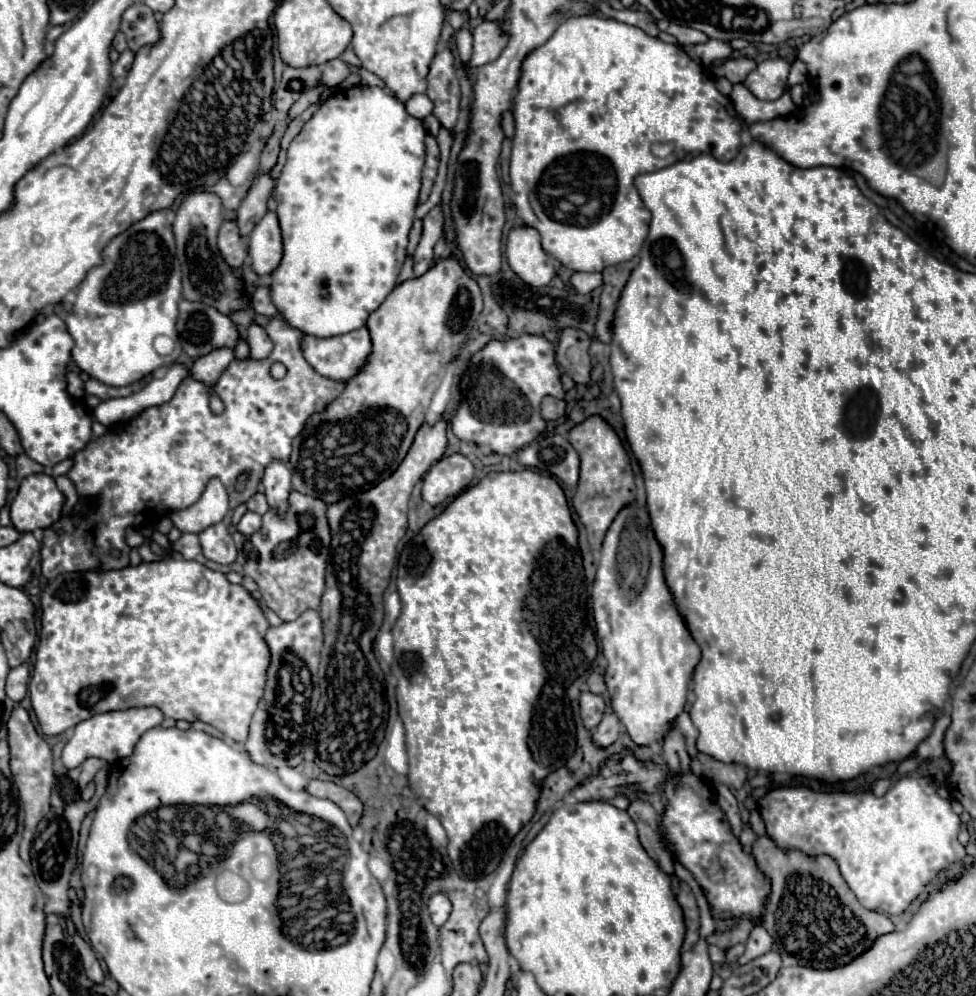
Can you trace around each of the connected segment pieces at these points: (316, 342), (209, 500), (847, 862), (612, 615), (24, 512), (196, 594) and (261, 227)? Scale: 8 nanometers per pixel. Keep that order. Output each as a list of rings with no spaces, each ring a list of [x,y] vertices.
[[[360,328],[360,330],[352,330],[348,334],[340,334],[340,336],[332,336],[332,338],[316,338],[310,334],[304,334],[302,338],[302,354],[306,358],[306,362],[320,374],[326,378],[332,378],[336,382],[348,382],[350,378],[354,378],[366,364],[368,354],[372,352],[372,340],[368,334],[368,328]]]
[[[212,478],[200,496],[200,500],[186,508],[170,514],[172,524],[180,532],[202,532],[204,528],[218,524],[228,512],[228,492],[218,478]]]
[[[904,776],[900,778],[884,796],[874,796],[872,792],[812,792],[808,788],[774,788],[770,790],[764,798],[760,798],[758,802],[760,806],[760,816],[766,824],[766,836],[772,838],[772,842],[776,842],[776,846],[784,848],[784,850],[800,850],[808,856],[820,856],[820,854],[828,854],[830,858],[836,860],[838,868],[840,868],[840,874],[844,876],[846,884],[850,886],[850,890],[856,894],[856,898],[860,900],[860,904],[864,908],[870,908],[870,910],[876,910],[876,912],[886,912],[890,916],[898,916],[902,914],[904,910],[910,908],[910,904],[924,892],[926,884],[932,882],[938,872],[950,868],[954,862],[960,862],[960,842],[958,842],[958,832],[960,832],[960,818],[958,814],[952,812],[948,800],[940,798],[938,792],[932,788],[930,780],[918,776],[918,778],[912,778],[912,776]]]
[[[638,502],[626,504],[604,536],[600,564],[592,588],[592,602],[596,634],[602,640],[602,652],[608,658],[606,686],[612,700],[612,708],[626,726],[630,738],[640,746],[664,738],[670,728],[670,722],[684,710],[688,682],[692,678],[694,666],[700,660],[700,648],[694,642],[682,614],[678,612],[676,600],[664,580],[662,564],[664,552],[650,526],[646,506],[640,506]]]
[[[46,472],[26,476],[10,506],[12,524],[20,532],[50,528],[60,520],[66,496],[58,490],[54,478]]]
[[[164,558],[122,570],[60,574],[42,592],[42,634],[30,680],[32,708],[48,736],[62,734],[100,712],[156,706],[168,718],[202,720],[244,742],[252,714],[264,696],[270,662],[264,642],[268,628],[260,600],[242,584],[232,584],[222,572],[194,560]]]
[[[268,212],[252,230],[248,252],[252,258],[252,268],[258,276],[272,274],[282,260],[282,238],[278,216]]]

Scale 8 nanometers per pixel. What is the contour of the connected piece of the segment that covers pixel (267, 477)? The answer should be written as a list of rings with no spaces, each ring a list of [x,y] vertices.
[[[270,462],[264,470],[262,476],[262,484],[264,484],[264,494],[268,498],[268,504],[272,508],[278,508],[280,512],[286,512],[288,508],[288,496],[292,490],[292,482],[290,482],[292,474],[286,462]]]

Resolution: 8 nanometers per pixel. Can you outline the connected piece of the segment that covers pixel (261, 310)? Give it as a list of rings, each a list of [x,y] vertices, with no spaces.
[[[260,286],[256,288],[256,292],[252,294],[252,300],[250,300],[252,308],[256,314],[264,314],[264,316],[276,316],[276,306],[270,298],[270,286]]]

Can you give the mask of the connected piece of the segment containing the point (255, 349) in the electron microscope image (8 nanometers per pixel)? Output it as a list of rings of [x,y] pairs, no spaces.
[[[254,322],[250,324],[250,342],[248,342],[248,346],[250,346],[252,360],[264,360],[272,352],[272,340],[268,338],[266,330],[262,326],[254,324]]]

